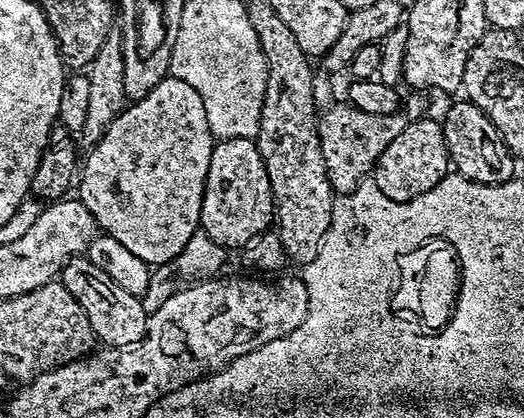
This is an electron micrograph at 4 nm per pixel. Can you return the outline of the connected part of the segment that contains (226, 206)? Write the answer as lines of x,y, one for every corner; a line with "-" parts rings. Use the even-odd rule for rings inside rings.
230,134
219,139
212,150
208,178
202,195
201,231
227,250
241,250
249,240
262,235
275,223
274,191
264,170
257,143
251,137

